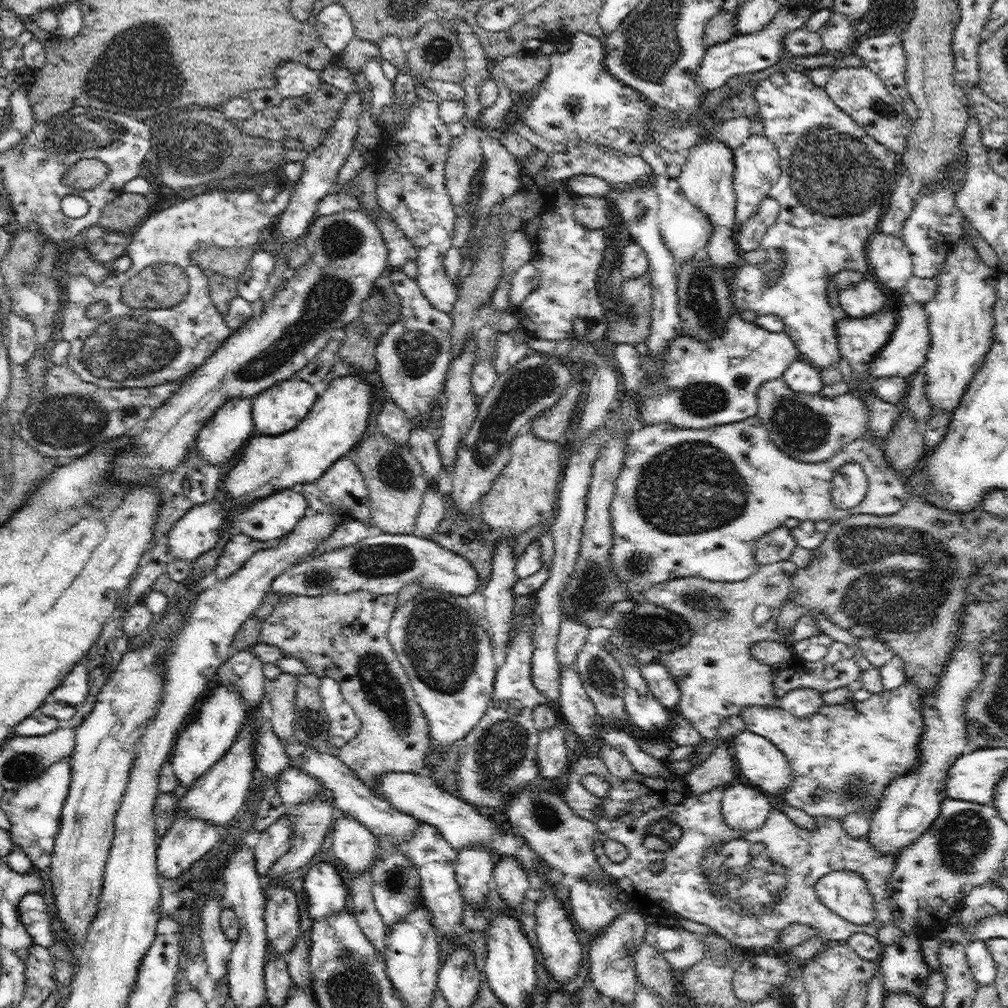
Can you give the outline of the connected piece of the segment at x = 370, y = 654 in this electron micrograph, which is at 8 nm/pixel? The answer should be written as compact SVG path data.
M355 590L344 594L343 592L329 592L324 593L322 596L298 596L297 594L280 595L280 601L275 605L274 610L268 616L263 619L261 631L259 634L259 642L264 644L271 644L277 646L283 650L285 656L295 656L299 658L310 673L314 673L321 679L330 677L334 679L341 686L341 693L344 699L350 707L354 710L354 713L360 718L361 730L356 737L352 738L342 749L340 749L338 758L339 760L354 772L358 776L358 780L362 780L362 784L368 785L374 793L378 793L377 785L378 778L382 778L384 774L390 773L420 773L424 768L424 760L426 757L426 751L430 747L430 730L428 728L428 722L423 714L422 708L420 708L418 702L416 702L415 692L413 691L411 680L403 669L401 662L397 659L390 640L388 640L388 629L391 623L394 611L398 605L398 597L396 594L373 596L368 591Z

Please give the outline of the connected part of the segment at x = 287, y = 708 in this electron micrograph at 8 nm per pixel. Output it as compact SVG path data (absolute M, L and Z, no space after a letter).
M280 673L268 682L267 700L272 704L272 718L270 728L282 742L293 739L294 721L296 721L297 675Z

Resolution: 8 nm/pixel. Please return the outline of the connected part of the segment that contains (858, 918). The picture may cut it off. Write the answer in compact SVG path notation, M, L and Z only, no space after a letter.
M833 870L815 886L818 898L838 916L867 925L875 915L871 894L863 876L853 870Z

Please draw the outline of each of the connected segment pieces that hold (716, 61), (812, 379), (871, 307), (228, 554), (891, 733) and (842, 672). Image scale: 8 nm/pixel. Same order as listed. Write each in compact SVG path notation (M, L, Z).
M789 1L782 2L772 22L758 34L734 35L730 40L707 47L706 54L697 72L697 81L707 90L712 91L727 84L727 80L744 72L760 72L777 64L786 53L784 39L792 31L802 29L813 12L809 5Z
M802 360L792 362L782 378L786 384L797 393L818 394L823 387L822 370L806 364Z
M866 276L856 286L847 290L838 290L841 308L852 318L864 318L886 307L886 296L877 280Z
M236 530L236 534L232 534L232 532L228 532L228 534L230 534L230 540L226 542L226 546L224 546L224 550L222 550L222 554L220 554L218 563L215 566L218 581L226 580L233 572L240 570L247 558L252 557L254 552L274 548L285 539L283 537L282 539L262 542L254 540L245 534L238 534L238 530Z
M905 682L902 686L894 688L889 691L882 691L878 694L870 696L868 700L864 702L857 702L851 700L844 704L833 704L832 706L822 706L819 712L816 712L814 716L810 718L796 718L792 716L790 712L778 707L746 707L740 718L746 723L746 729L756 735L762 736L767 740L770 740L779 750L787 757L790 762L790 770L792 770L792 783L790 783L790 789L786 789L786 792L782 794L780 802L788 803L794 808L800 808L804 810L810 816L814 818L824 816L828 818L838 818L840 821L844 820L845 816L852 814L853 812L876 812L883 799L886 787L896 781L896 779L910 773L919 760L921 760L920 746L918 743L922 741L922 727L924 727L924 720L922 720L922 714L920 714L920 705L922 705L922 696L919 688L913 682Z
M833 641L828 649L826 656L816 662L805 661L804 659L791 658L778 664L773 664L772 673L774 673L774 686L776 700L780 700L787 692L793 688L806 687L817 690L821 695L830 692L841 686L848 686L850 682L856 682L861 678L861 669L856 663L853 651L844 642Z

